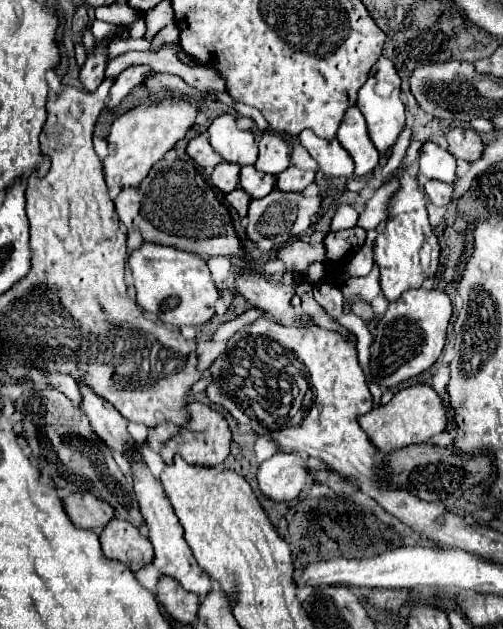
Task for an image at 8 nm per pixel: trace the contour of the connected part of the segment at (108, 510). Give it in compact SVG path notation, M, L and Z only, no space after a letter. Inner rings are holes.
M71 493L63 497L63 509L71 523L83 529L99 533L109 519L113 519L113 507L91 493Z

